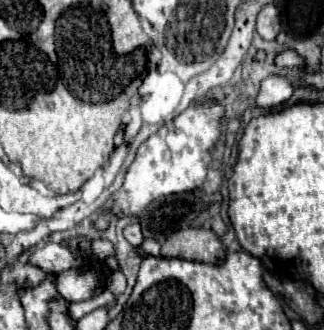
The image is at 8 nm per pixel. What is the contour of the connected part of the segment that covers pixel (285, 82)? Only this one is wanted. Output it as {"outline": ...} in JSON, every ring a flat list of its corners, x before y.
{"outline":[[272,75,272,77,262,81,254,105,260,107,260,109,268,109,268,107,280,105,286,99,290,99,292,91,294,91,294,85,290,83,290,79,280,77,280,75]]}

